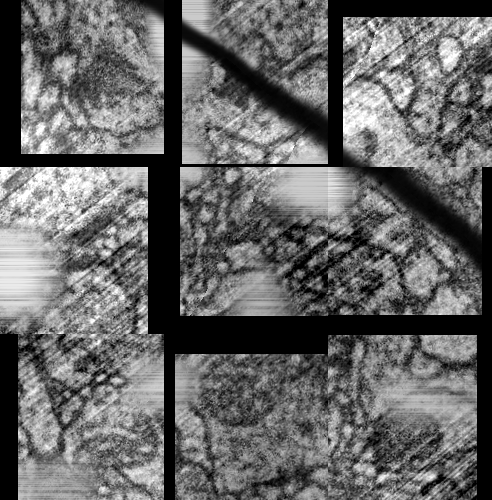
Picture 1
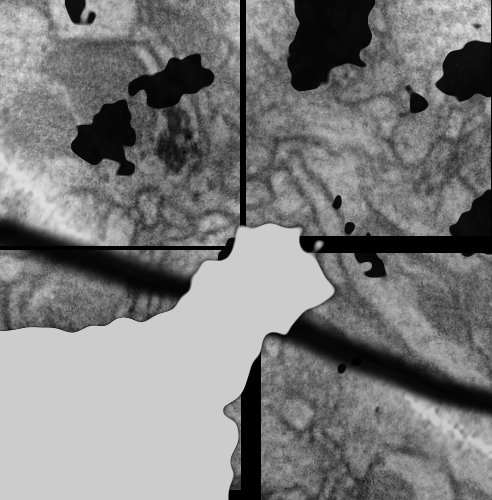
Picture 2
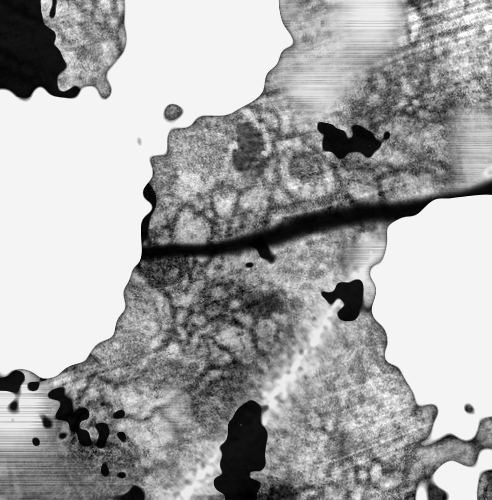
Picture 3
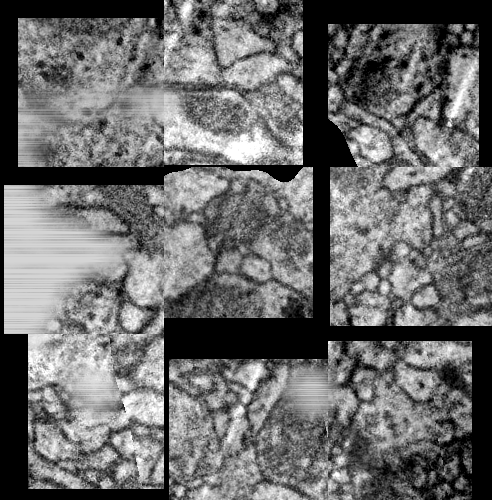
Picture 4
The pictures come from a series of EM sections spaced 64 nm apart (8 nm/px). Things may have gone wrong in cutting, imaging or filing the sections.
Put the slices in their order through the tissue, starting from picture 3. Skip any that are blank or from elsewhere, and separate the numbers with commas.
3, 2, 1, 4

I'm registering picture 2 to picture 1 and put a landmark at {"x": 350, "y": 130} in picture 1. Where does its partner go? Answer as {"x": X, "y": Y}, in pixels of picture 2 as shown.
{"x": 342, "y": 153}

